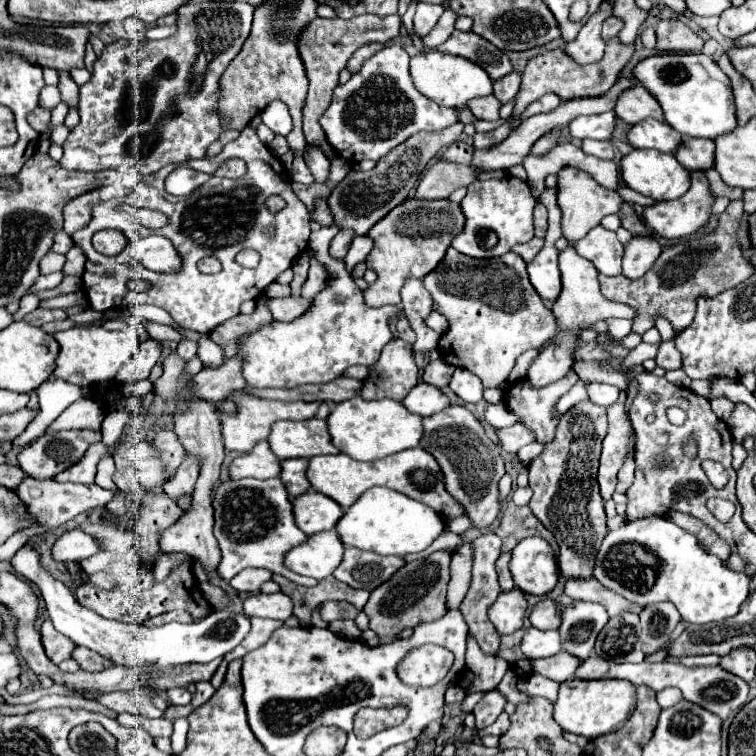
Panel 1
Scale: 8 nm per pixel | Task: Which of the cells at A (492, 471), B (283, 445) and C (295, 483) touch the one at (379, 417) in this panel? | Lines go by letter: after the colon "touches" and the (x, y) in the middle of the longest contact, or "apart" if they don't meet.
A: touches (423, 431)
B: touches (331, 436)
C: apart

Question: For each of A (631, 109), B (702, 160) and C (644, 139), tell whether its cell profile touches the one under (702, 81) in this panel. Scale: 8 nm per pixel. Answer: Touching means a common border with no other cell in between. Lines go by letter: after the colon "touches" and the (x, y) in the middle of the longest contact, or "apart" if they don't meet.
A: touches (656, 99)
B: touches (699, 137)
C: touches (674, 128)

